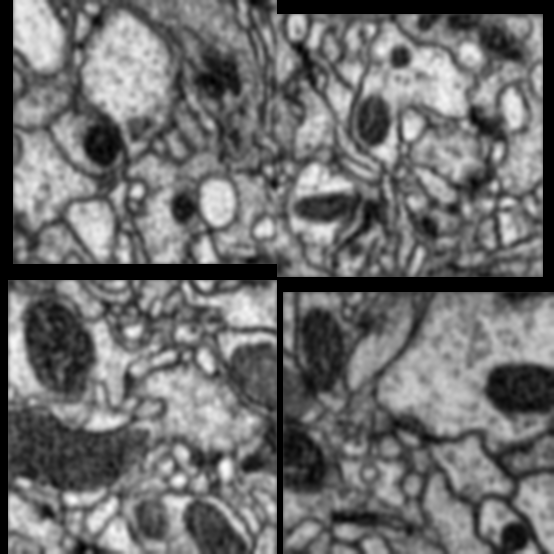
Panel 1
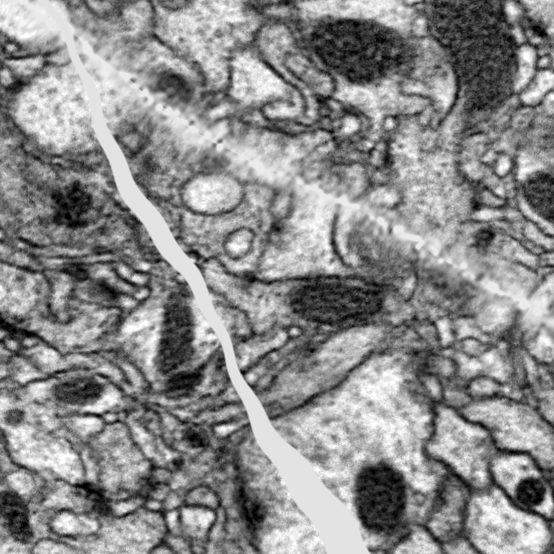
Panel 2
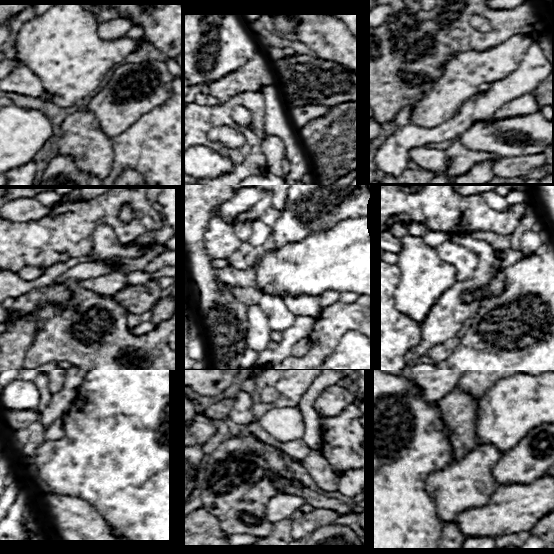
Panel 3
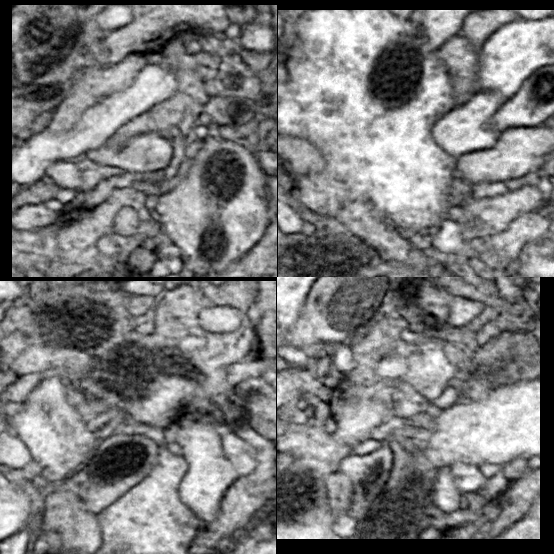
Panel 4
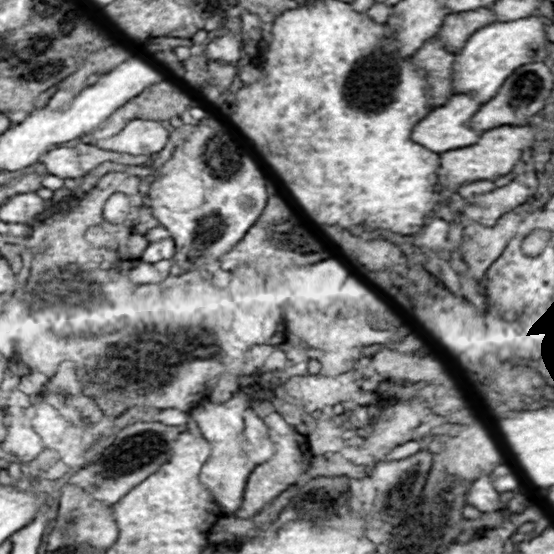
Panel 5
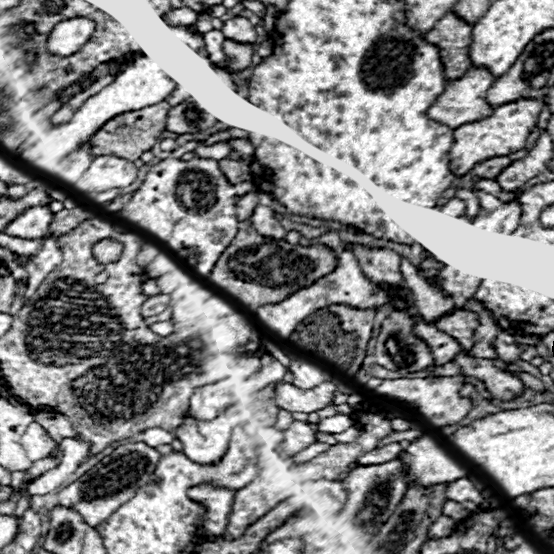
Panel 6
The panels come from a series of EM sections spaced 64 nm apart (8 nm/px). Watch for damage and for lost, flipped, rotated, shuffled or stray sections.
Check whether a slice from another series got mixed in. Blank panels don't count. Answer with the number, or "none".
none

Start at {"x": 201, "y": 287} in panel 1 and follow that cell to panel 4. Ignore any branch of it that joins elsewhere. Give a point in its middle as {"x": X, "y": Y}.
{"x": 239, "y": 372}

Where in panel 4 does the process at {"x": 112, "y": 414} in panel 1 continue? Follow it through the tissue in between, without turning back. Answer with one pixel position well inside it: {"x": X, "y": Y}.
{"x": 370, "y": 472}

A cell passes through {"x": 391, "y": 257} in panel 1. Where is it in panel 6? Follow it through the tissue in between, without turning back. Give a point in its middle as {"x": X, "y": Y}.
{"x": 238, "y": 172}

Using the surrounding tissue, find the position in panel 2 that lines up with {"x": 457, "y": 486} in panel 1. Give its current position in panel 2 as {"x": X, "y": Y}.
{"x": 481, "y": 434}

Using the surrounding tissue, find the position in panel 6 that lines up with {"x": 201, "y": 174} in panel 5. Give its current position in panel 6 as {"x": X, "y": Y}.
{"x": 170, "y": 208}

